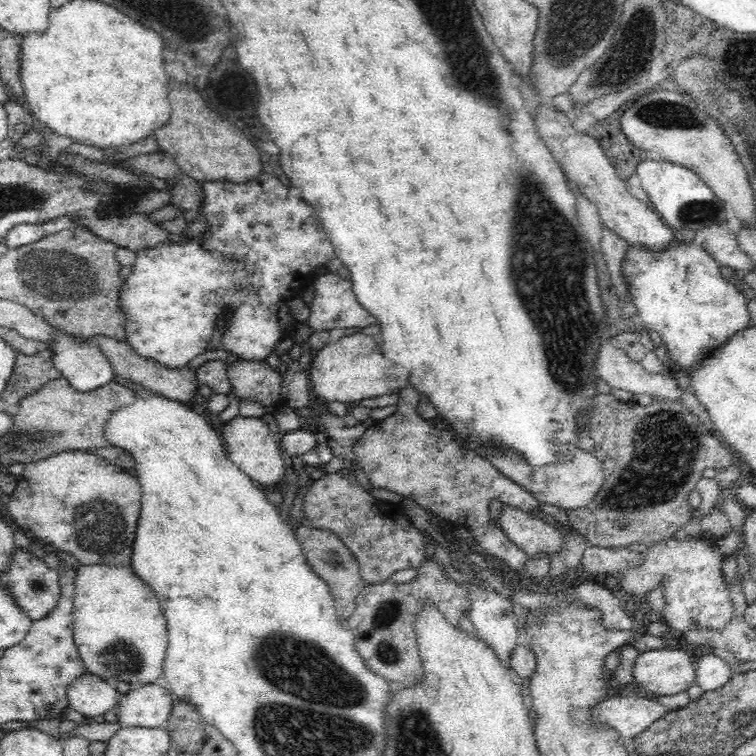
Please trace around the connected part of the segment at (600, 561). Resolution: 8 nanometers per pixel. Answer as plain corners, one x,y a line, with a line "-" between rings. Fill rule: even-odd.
589,545
581,557
584,574
610,574
627,569
628,566
642,565
644,554
637,548
607,547

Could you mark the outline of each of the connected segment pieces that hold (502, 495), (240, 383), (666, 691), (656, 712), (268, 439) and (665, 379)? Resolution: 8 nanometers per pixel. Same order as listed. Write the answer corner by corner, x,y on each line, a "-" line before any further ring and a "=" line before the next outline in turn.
410,388
398,392
399,401
395,412
390,416
376,420
373,425
366,428
362,436
353,446
357,464
361,467
366,478
371,482
372,488
394,492
404,498
414,500
419,506
438,515
442,520
452,522
456,526
463,526
470,531
472,538
477,542
479,549
502,565
506,571
520,572
526,566
527,555
510,542
510,539
501,531
498,524
490,522
489,505
493,500
516,508
526,513
539,512
540,501
526,491
524,487
516,484
504,476
493,464
474,451
466,452
458,445
456,436
452,431
430,426
426,420
416,412
416,404
420,393
=
250,361
228,364
228,378
232,382
232,392
238,394
242,400
246,396
258,396
250,400
260,402
262,406
270,406
278,402
280,398
282,378
266,362
=
649,650
638,655
633,675
648,694
670,695
697,682
695,664
696,658
684,650
=
610,696
592,708
592,720
608,725
620,738
636,738
668,708
651,698
622,698
=
237,415
223,423
221,435
229,459
261,489
278,487
278,482
285,479
284,459
278,446
278,436
270,431
262,417
=
611,340
602,341
602,344
599,345
598,356
595,358
595,373
599,376
600,379
604,380
608,386
611,388
620,388
620,390
628,390
634,395
648,395
652,397
654,401
680,401
683,403
683,392
685,388
678,384
679,378
677,375
668,367
661,372
648,372
641,362
632,362
628,355

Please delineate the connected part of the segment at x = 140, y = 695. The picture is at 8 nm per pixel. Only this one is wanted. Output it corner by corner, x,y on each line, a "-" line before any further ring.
136,685
120,696
117,723
121,728
164,727
175,700
174,694
161,685

